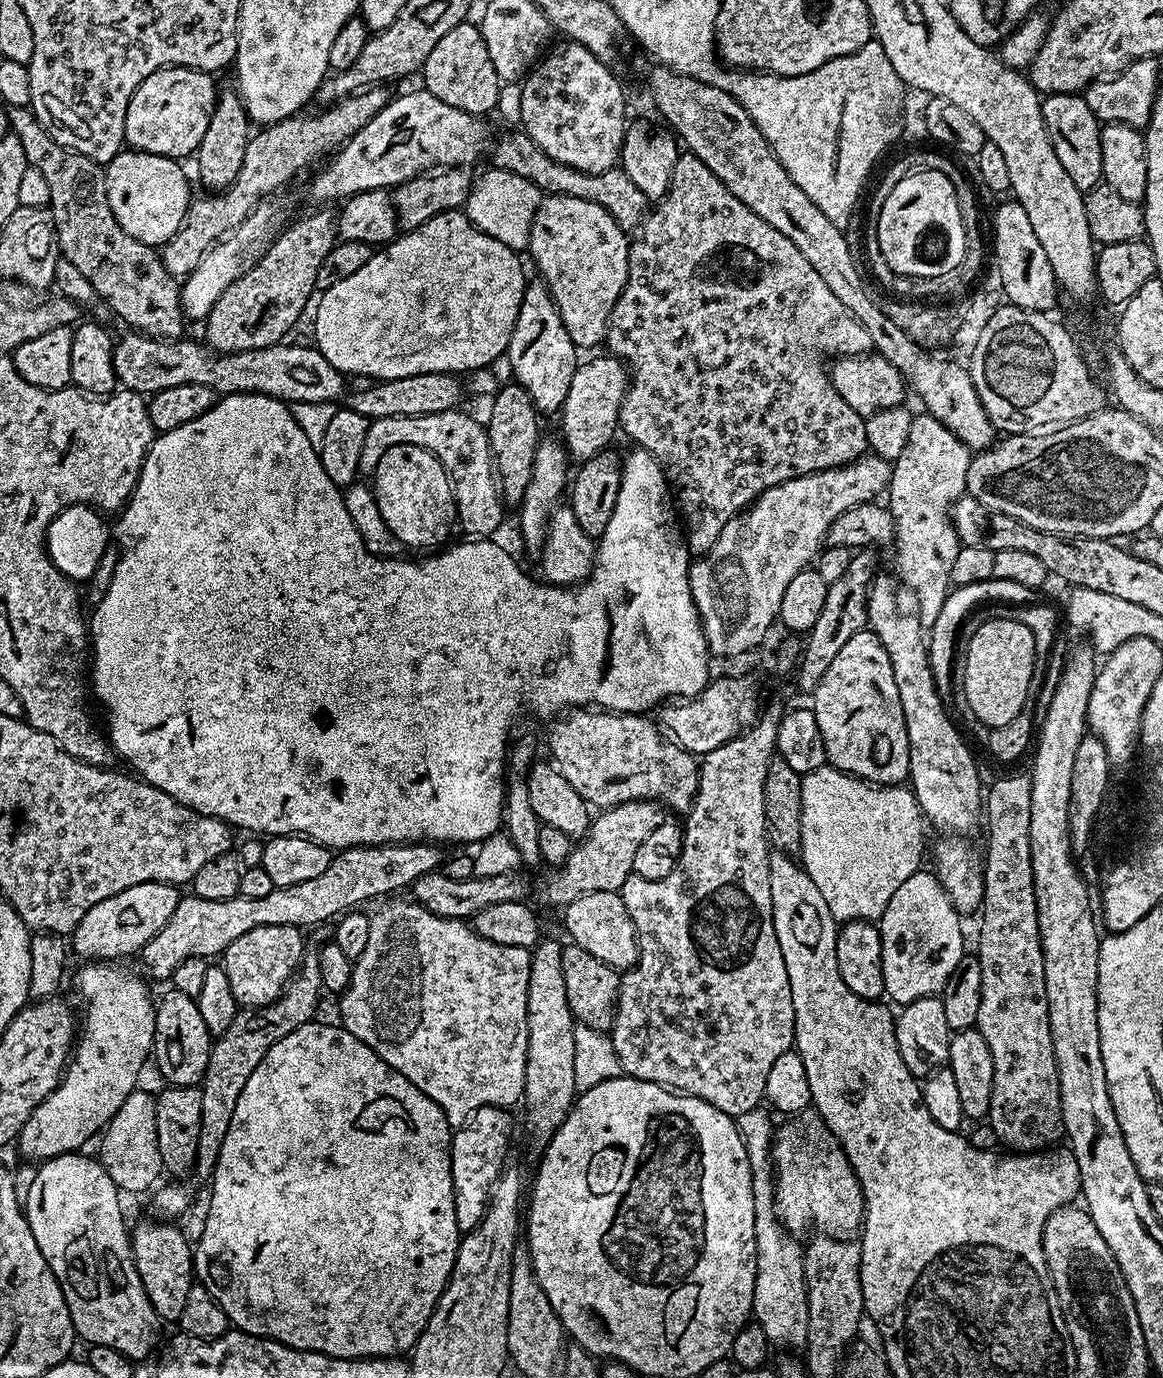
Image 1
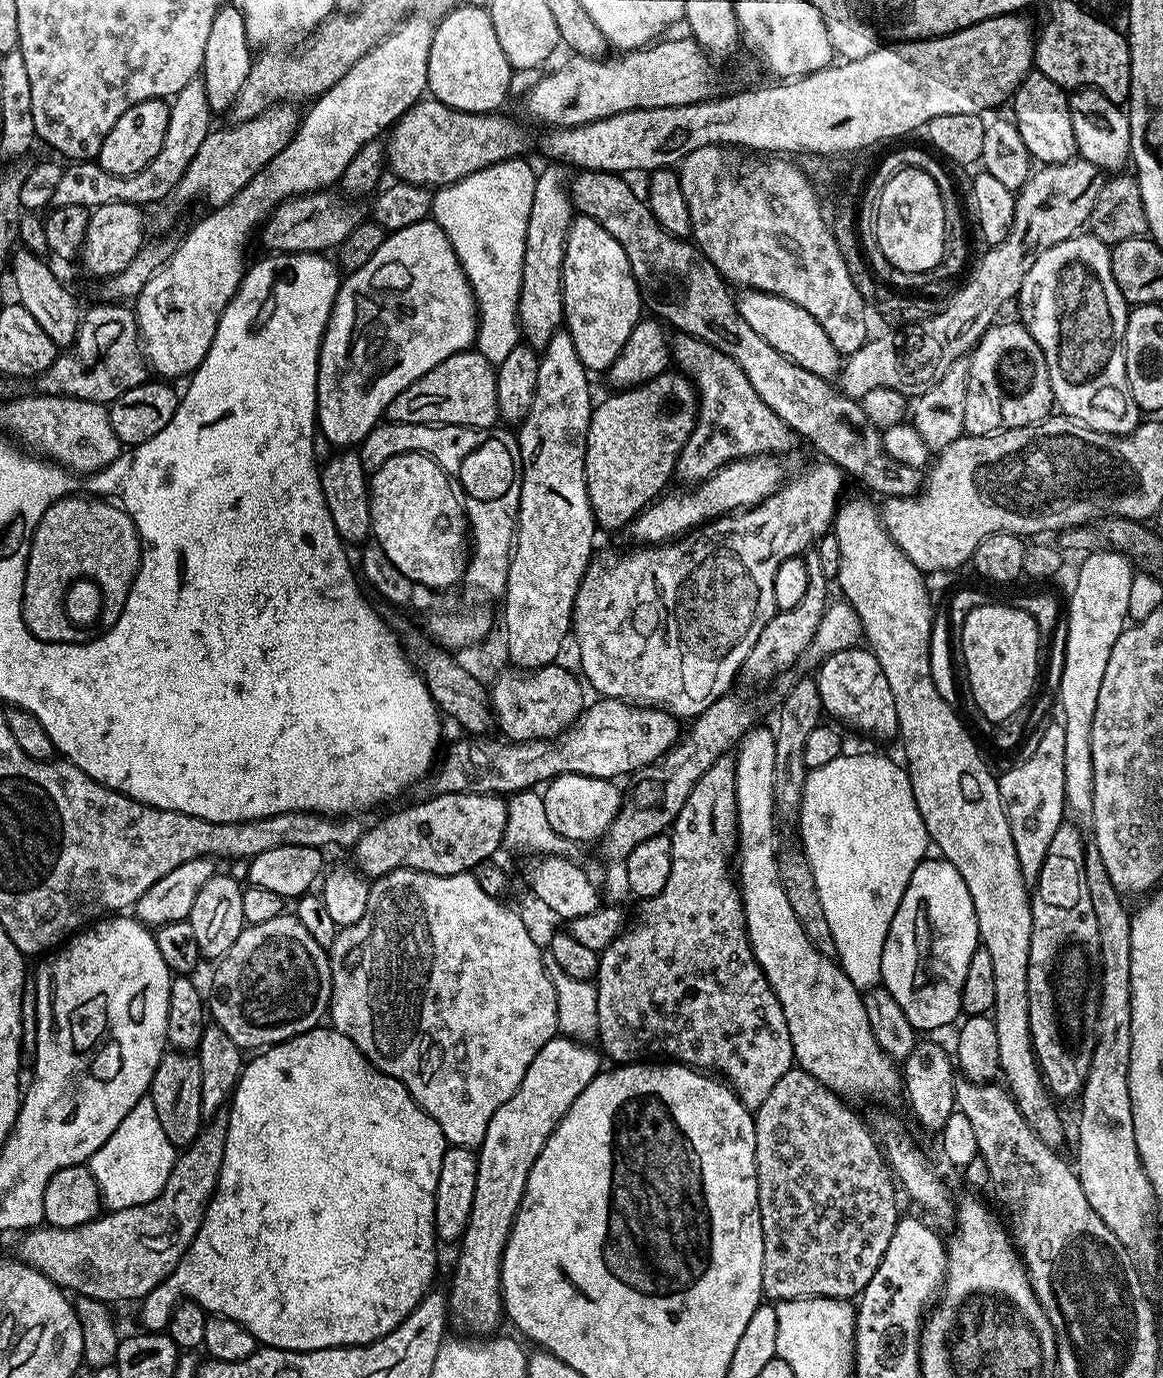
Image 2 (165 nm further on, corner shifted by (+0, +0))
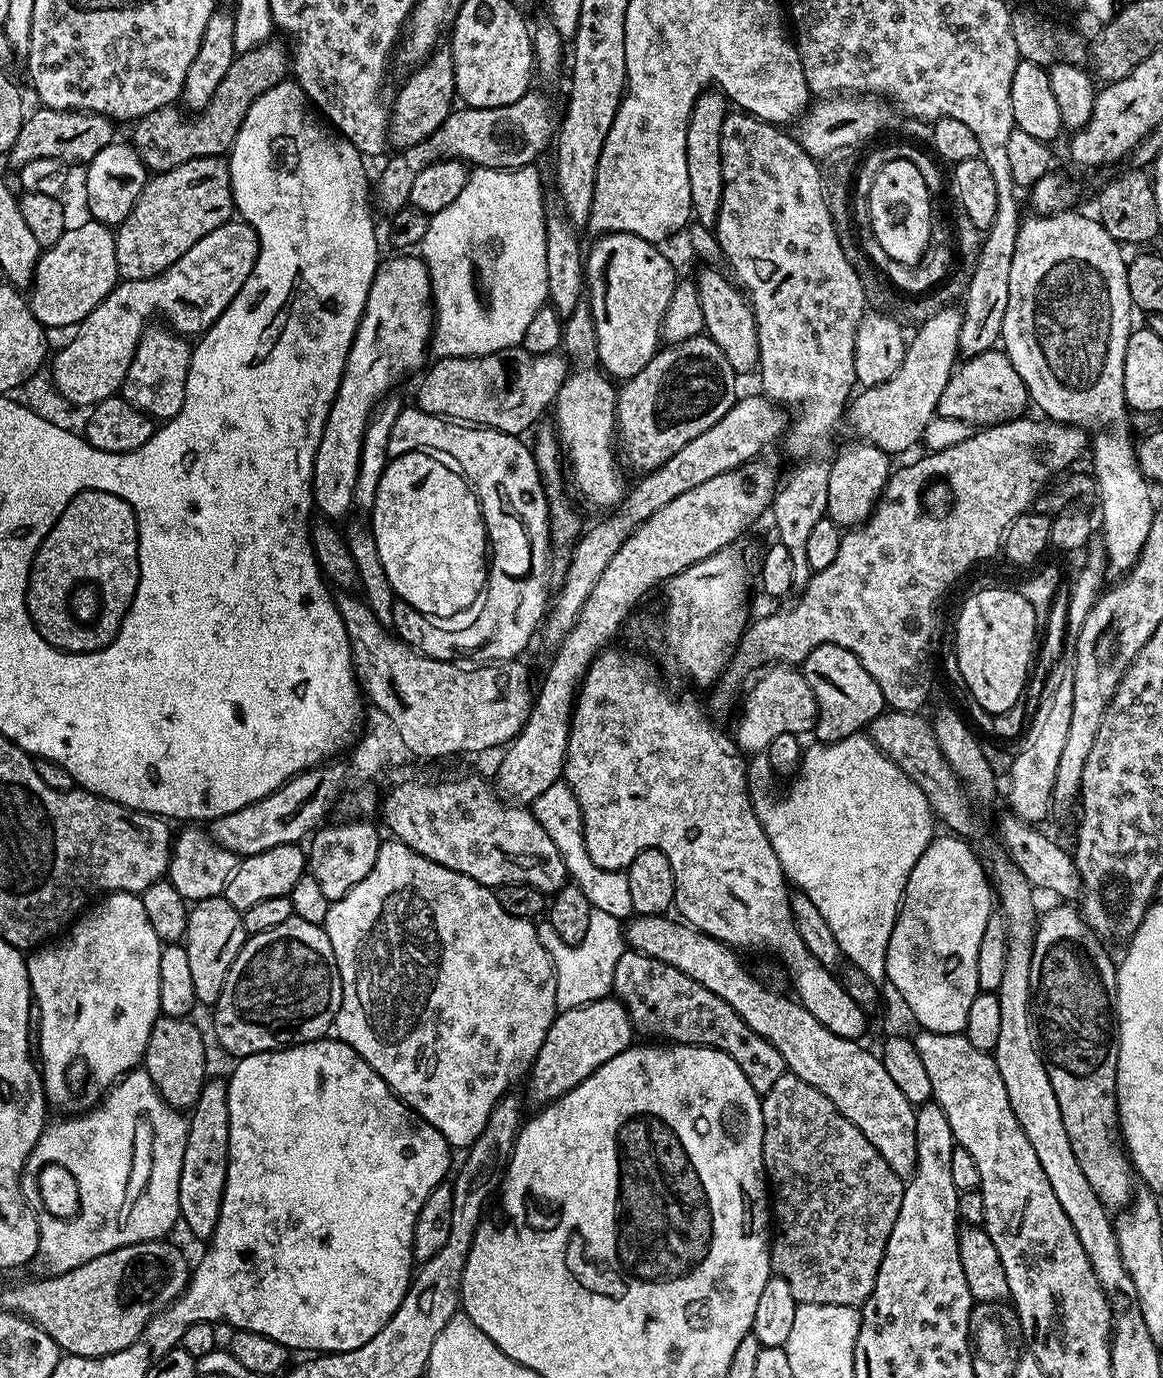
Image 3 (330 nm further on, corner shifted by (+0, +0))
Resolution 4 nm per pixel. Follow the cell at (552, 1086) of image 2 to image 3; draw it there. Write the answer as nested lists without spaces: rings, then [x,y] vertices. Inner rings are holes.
[[[615,998],[595,1000],[586,1006],[560,1012],[552,1021],[527,1077],[529,1098],[536,1106],[551,1104],[553,1100],[590,1078],[590,1074],[594,1074],[598,1066],[626,1051],[633,1043],[632,1036],[634,1037],[632,1020],[624,1005]]]

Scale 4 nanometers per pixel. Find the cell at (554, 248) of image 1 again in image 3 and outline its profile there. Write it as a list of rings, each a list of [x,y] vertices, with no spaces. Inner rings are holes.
[[[610,232],[599,237],[600,240],[592,249],[587,249],[586,263],[584,266],[584,274],[586,277],[586,303],[592,309],[592,317],[594,318],[594,330],[598,334],[598,346],[596,347],[596,360],[599,367],[617,381],[623,382],[629,380],[634,374],[638,374],[638,370],[642,370],[642,366],[646,366],[646,362],[650,362],[650,358],[654,358],[658,349],[662,344],[660,335],[660,327],[662,326],[662,318],[666,314],[666,306],[670,306],[670,298],[674,294],[678,283],[678,275],[676,276],[676,268],[668,261],[668,256],[664,252],[659,252],[657,245],[651,240],[643,240],[629,232]]]

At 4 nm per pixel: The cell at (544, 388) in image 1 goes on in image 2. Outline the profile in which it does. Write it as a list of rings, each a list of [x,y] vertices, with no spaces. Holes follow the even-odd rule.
[[[552,162],[547,166],[549,168],[539,169],[534,186],[534,202],[530,206],[530,222],[526,228],[524,274],[520,287],[522,336],[537,350],[547,348],[548,340],[561,327],[564,318],[564,251],[574,219],[574,205],[568,185],[569,169],[559,162]]]

